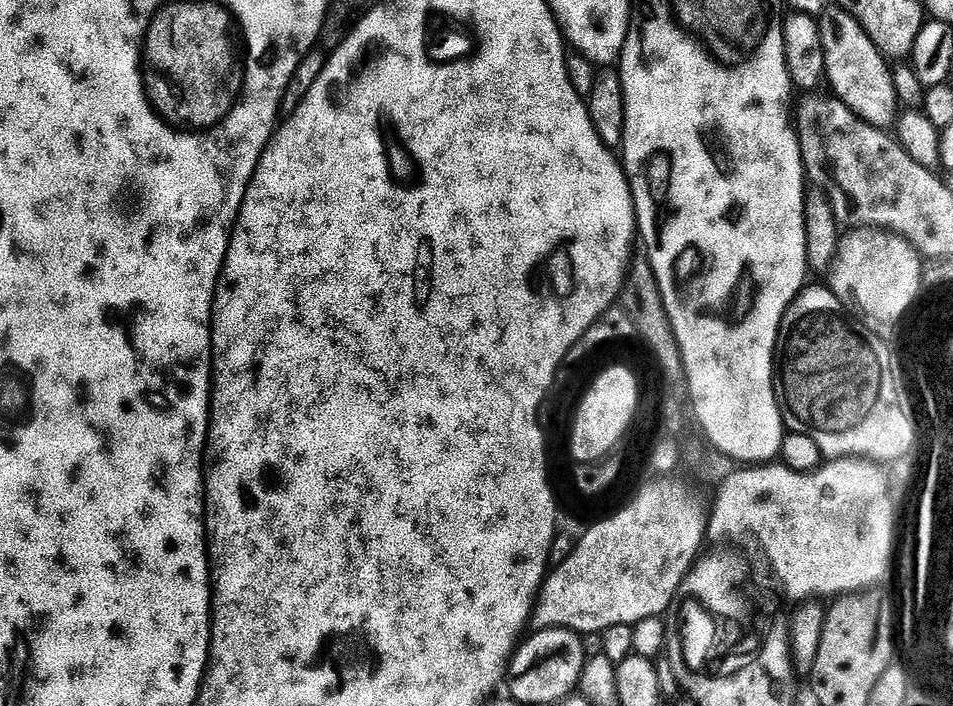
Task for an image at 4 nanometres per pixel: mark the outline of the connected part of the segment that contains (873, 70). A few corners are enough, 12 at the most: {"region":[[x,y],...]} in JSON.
{"region":[[839,5],[817,21],[833,95],[893,129],[893,71]]}

